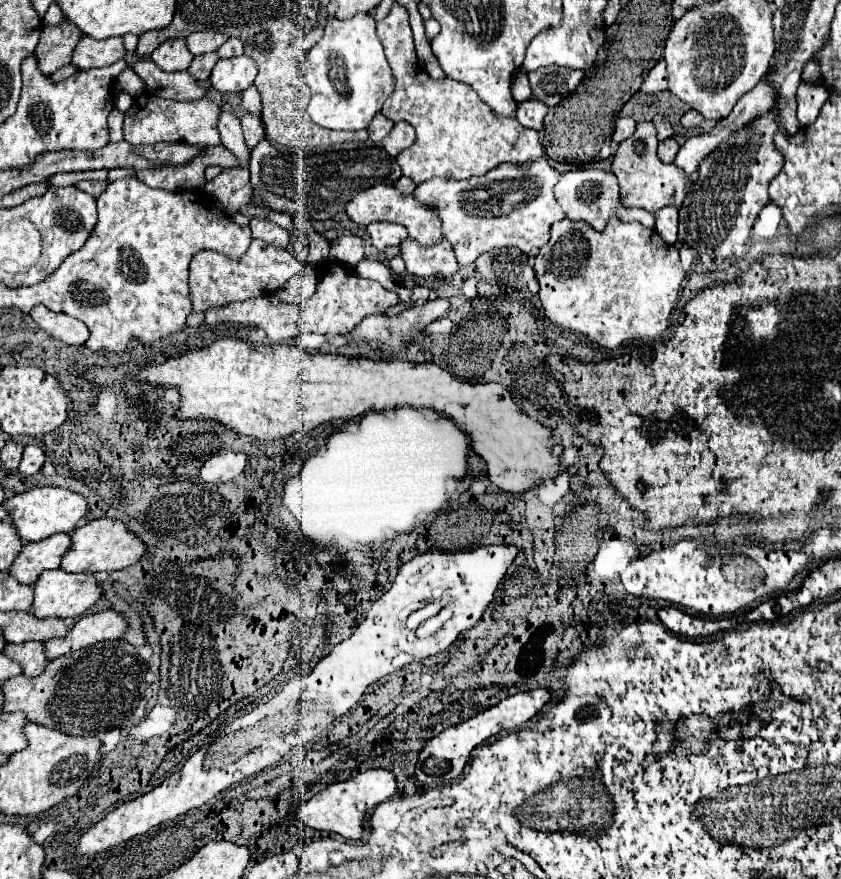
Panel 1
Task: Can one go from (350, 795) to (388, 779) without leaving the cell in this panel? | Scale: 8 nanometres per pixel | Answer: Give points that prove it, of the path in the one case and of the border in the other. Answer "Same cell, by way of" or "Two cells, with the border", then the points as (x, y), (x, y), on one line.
Same cell, by way of (369, 784)

